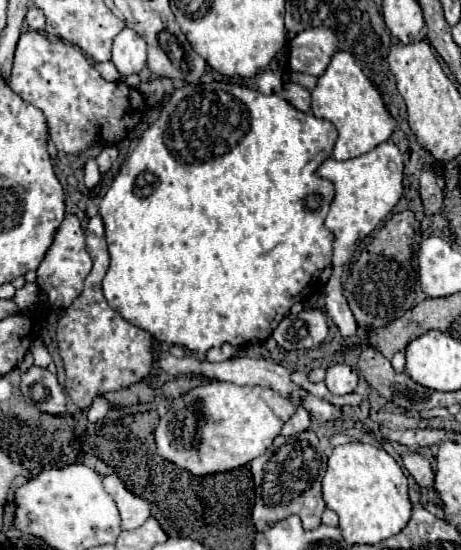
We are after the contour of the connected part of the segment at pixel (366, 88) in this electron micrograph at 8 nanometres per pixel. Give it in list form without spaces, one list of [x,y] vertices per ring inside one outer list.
[[[336,52],[326,72],[318,78],[318,84],[312,90],[312,114],[330,120],[338,130],[338,140],[332,148],[334,160],[362,156],[374,150],[378,144],[386,142],[394,130],[394,118],[386,112],[380,92],[364,76],[360,66],[348,52]]]

